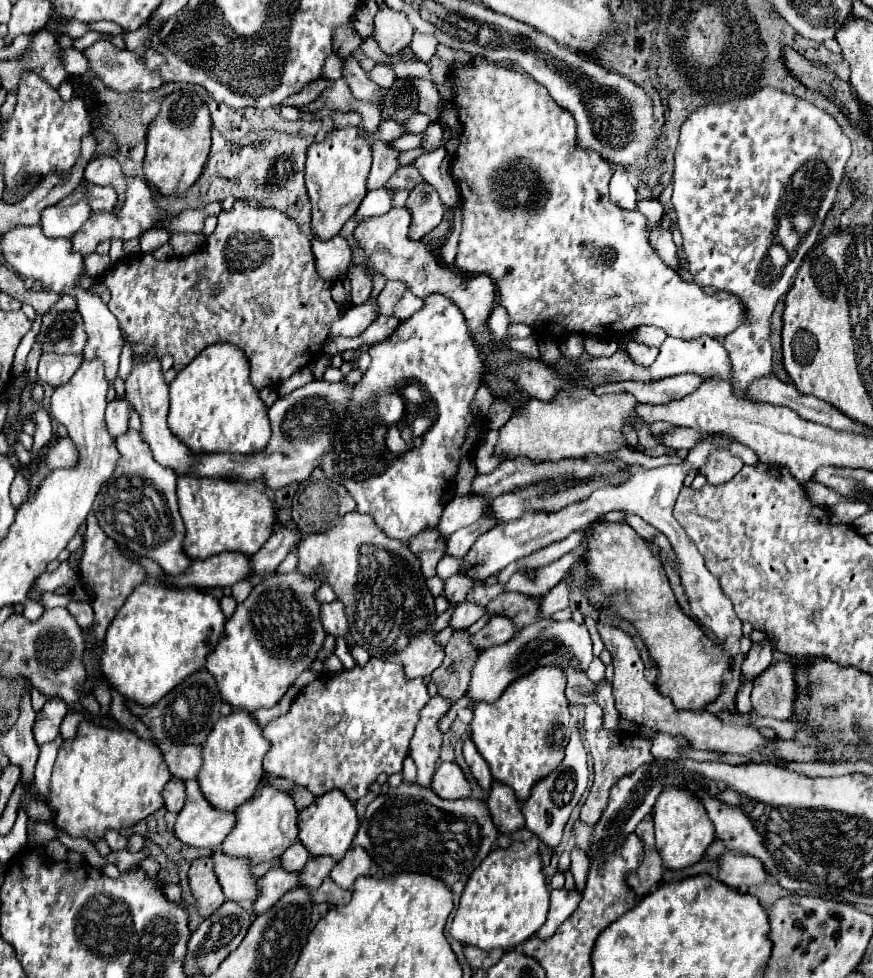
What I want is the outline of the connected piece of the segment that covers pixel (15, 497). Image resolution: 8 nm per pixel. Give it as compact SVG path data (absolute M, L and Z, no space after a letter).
M16 472L16 478L10 488L10 498L14 508L18 508L26 500L26 496L28 496L28 478L22 472Z

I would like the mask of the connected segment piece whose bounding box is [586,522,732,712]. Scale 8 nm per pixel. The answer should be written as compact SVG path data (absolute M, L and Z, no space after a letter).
M596 522L588 528L586 540L586 566L594 578L586 594L596 608L612 608L618 616L634 624L660 672L658 692L668 696L680 710L696 712L716 702L724 672L732 668L732 656L726 648L714 644L700 626L680 610L662 570L662 562L650 544L624 522Z

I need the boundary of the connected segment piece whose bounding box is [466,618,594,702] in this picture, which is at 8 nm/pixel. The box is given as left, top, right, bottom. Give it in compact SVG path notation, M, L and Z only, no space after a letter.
M538 618L534 624L526 626L514 640L480 652L476 666L472 670L472 682L470 682L470 688L466 694L472 698L472 702L480 702L480 700L494 702L500 698L500 694L506 690L506 686L512 684L516 678L520 678L540 666L568 668L568 666L572 666L570 664L572 658L578 658L578 662L580 662L578 672L588 670L588 664L594 658L588 628L584 624L576 624L572 620L554 622L554 620Z

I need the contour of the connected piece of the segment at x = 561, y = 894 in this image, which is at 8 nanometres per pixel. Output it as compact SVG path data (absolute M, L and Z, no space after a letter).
M578 888L574 890L550 890L550 912L548 912L548 920L544 922L544 926L538 930L538 938L548 938L556 932L556 928L562 924L562 920L566 920L580 904L582 900L582 892Z

